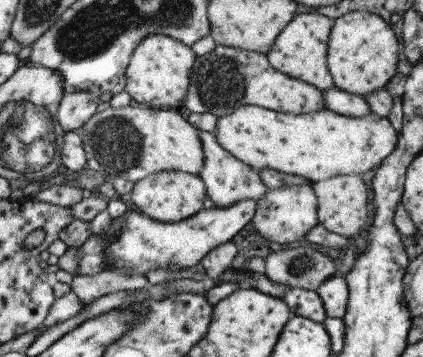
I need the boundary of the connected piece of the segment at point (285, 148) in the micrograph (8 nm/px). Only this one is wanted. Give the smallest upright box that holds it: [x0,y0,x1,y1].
[213,105,397,183]

